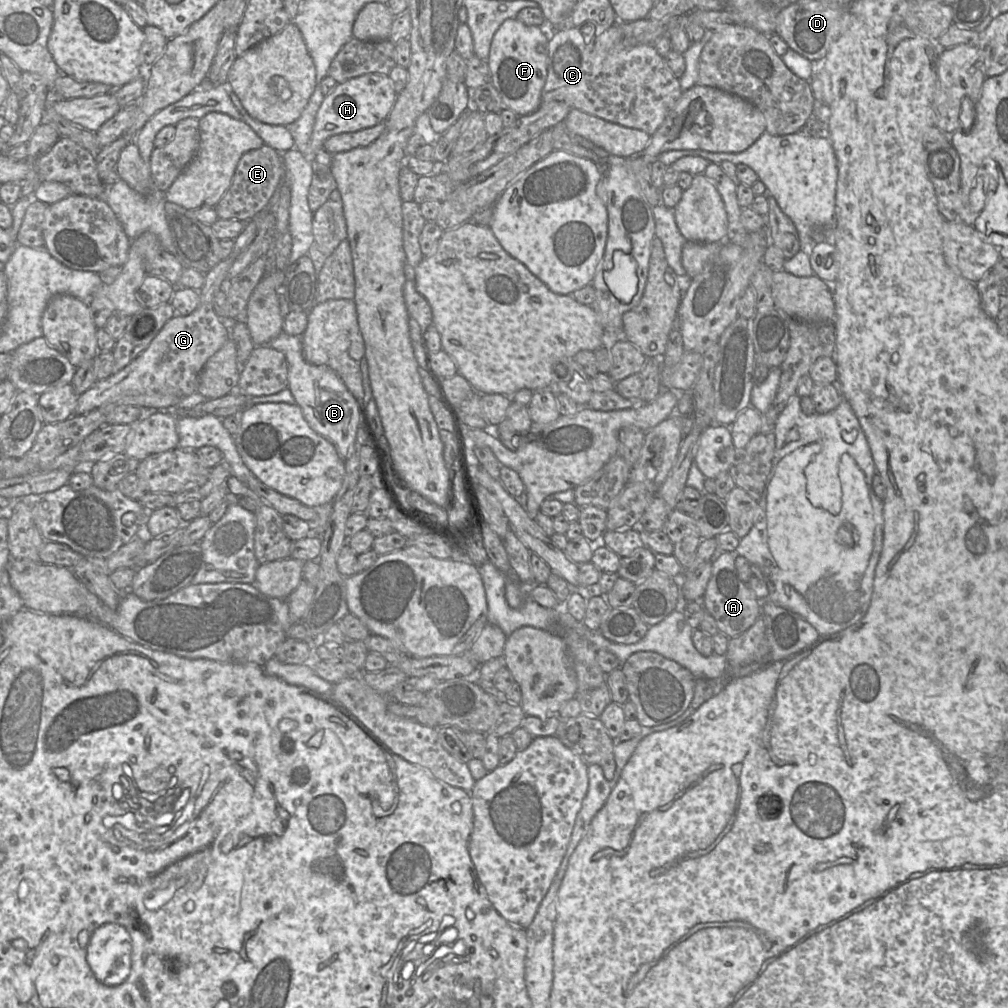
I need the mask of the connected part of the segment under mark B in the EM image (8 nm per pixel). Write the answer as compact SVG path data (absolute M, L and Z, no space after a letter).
M282 332L268 344L285 355L288 365L288 388L309 426L328 439L343 460L356 448L356 436L360 425L360 406L341 378L331 368L313 365L303 356L301 336Z

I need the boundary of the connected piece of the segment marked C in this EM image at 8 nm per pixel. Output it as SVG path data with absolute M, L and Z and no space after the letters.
M620 21L586 41L572 25L551 29L547 77L541 104L562 101L606 121L642 130L648 135L663 123L682 94L677 78L653 44L625 46Z

